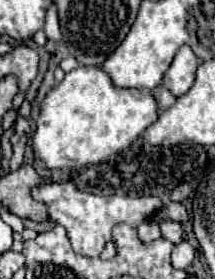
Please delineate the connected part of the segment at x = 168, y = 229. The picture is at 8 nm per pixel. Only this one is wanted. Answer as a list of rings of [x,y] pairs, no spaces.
[[[161,222],[161,236],[173,244],[183,240],[183,230],[179,222]]]

